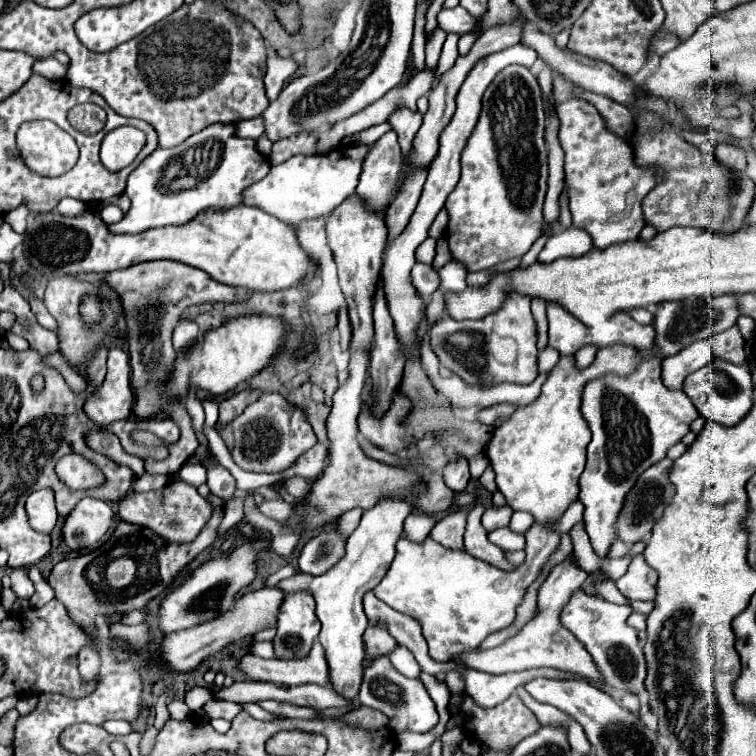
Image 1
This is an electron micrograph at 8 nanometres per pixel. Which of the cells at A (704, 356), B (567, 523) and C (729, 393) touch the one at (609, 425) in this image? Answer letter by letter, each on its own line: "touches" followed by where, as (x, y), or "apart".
A: touches (662, 380)
B: touches (584, 507)
C: touches (691, 401)

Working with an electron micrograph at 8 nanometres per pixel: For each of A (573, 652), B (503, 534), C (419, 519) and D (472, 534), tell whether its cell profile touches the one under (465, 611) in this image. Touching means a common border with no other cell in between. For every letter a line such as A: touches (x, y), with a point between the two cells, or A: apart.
A: touches (466, 652)
B: touches (524, 542)
C: touches (415, 540)
D: touches (486, 561)

